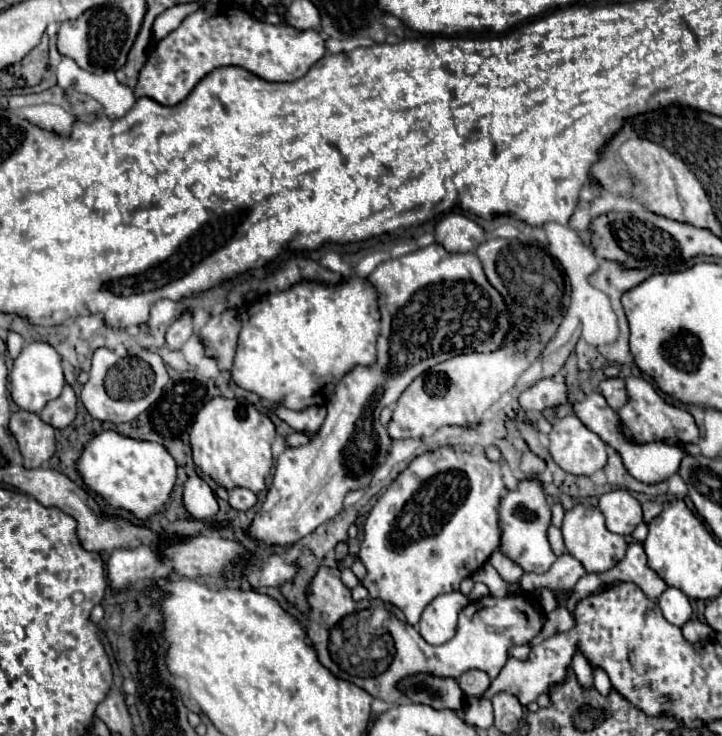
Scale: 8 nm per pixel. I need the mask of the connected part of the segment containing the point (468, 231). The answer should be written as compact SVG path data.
M447 213L435 225L435 241L441 243L451 253L467 253L467 251L475 251L479 241L485 241L485 233L475 221L471 221L463 213Z

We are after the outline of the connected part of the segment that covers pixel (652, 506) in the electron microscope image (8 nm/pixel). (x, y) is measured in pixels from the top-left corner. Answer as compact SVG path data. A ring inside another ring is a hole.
M645 501L643 503L643 521L649 523L653 517L657 517L661 513L661 509L663 509L663 505L657 501Z

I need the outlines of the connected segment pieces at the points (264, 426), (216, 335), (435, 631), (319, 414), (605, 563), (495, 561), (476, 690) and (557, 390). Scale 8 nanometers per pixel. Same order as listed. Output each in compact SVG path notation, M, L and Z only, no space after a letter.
M211 399L195 419L191 429L193 461L203 475L223 485L227 491L233 487L245 487L253 493L265 489L265 477L273 465L271 443L275 439L275 425L269 417L261 415L255 405L245 399Z
M235 311L209 317L209 321L197 329L197 335L205 347L215 351L217 367L221 371L229 371L239 337L239 319L235 317Z
M459 591L439 595L427 609L423 611L419 633L431 645L441 645L455 635L457 629L457 615L469 603L465 595Z
M273 405L271 409L281 421L291 425L295 431L303 431L307 435L319 431L321 423L325 421L325 407L311 407L311 409L305 409L299 413L295 413L283 405Z
M577 503L573 509L565 511L565 519L563 519L561 531L563 531L565 549L577 561L581 561L581 565L585 567L587 573L601 573L601 571L611 569L611 565L617 565L623 559L623 553L627 551L625 537L623 535L617 535L617 533L611 533L605 527L603 513L597 507L593 507L593 505Z
M495 549L495 553L491 553L489 557L489 563L499 571L499 575L511 583L511 593L517 593L519 591L519 579L523 575L523 569L511 561L505 553L501 553L499 549Z
M471 669L471 671L463 673L457 681L467 697L481 697L491 685L491 677L479 669Z
M559 377L541 379L533 387L521 393L519 405L523 411L543 411L567 401L567 387L563 381L555 381Z

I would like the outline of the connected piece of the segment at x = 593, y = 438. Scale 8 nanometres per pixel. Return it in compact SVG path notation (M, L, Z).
M575 415L557 419L549 433L549 453L555 463L573 475L593 475L607 463L605 443Z

